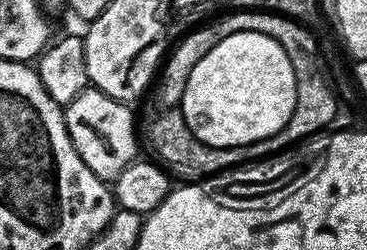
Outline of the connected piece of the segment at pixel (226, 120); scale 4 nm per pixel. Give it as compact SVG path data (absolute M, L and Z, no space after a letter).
M241 30L221 40L195 67L185 83L181 112L189 131L201 143L228 149L234 145L253 144L265 140L289 123L296 103L295 73L289 56L279 39L257 30Z

